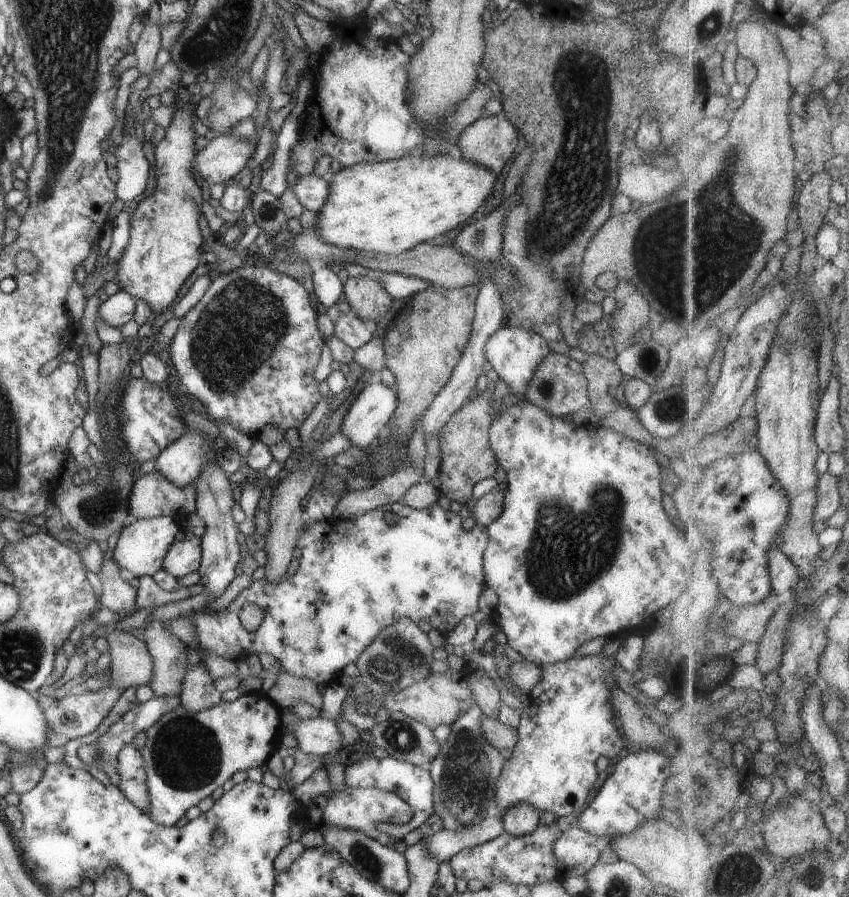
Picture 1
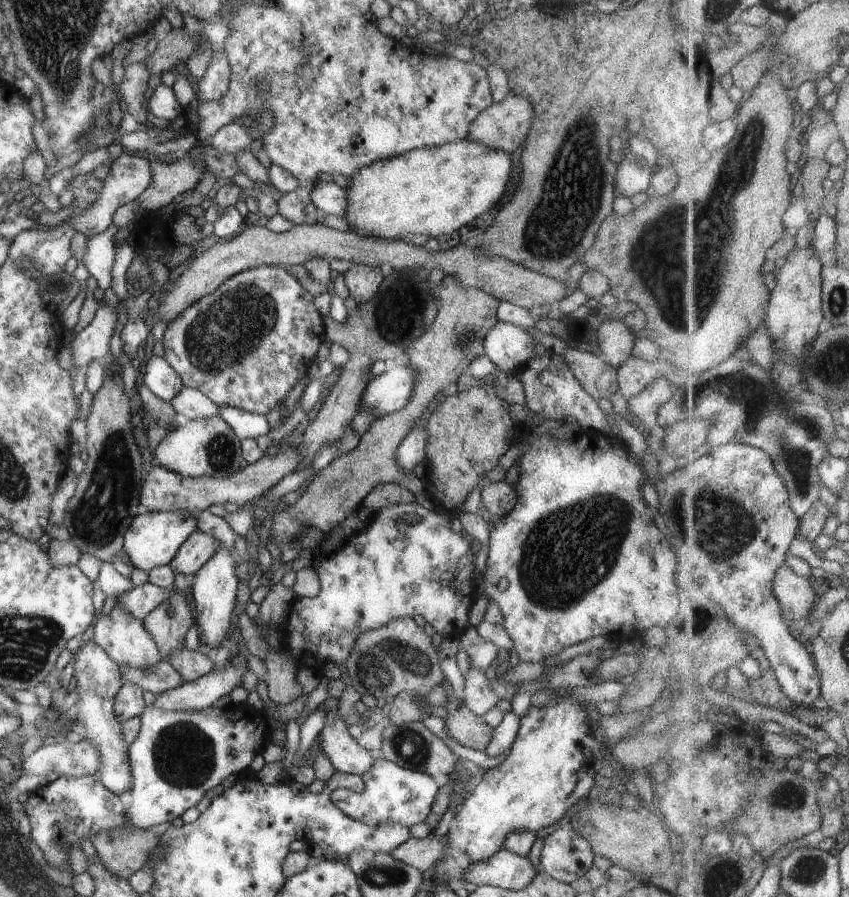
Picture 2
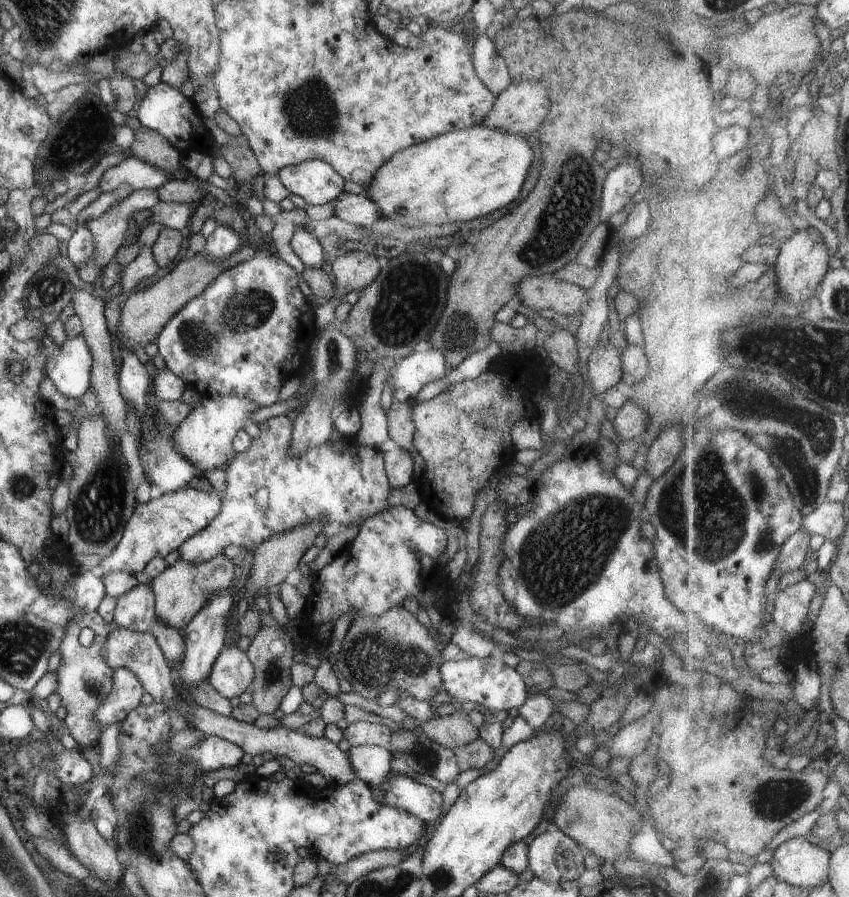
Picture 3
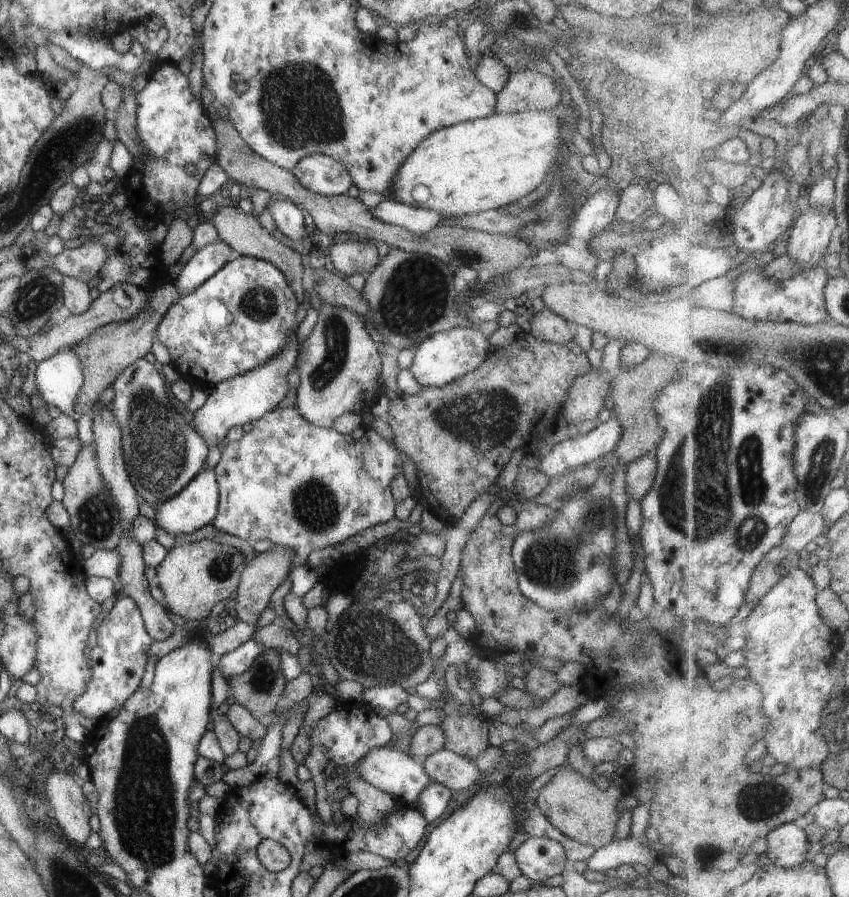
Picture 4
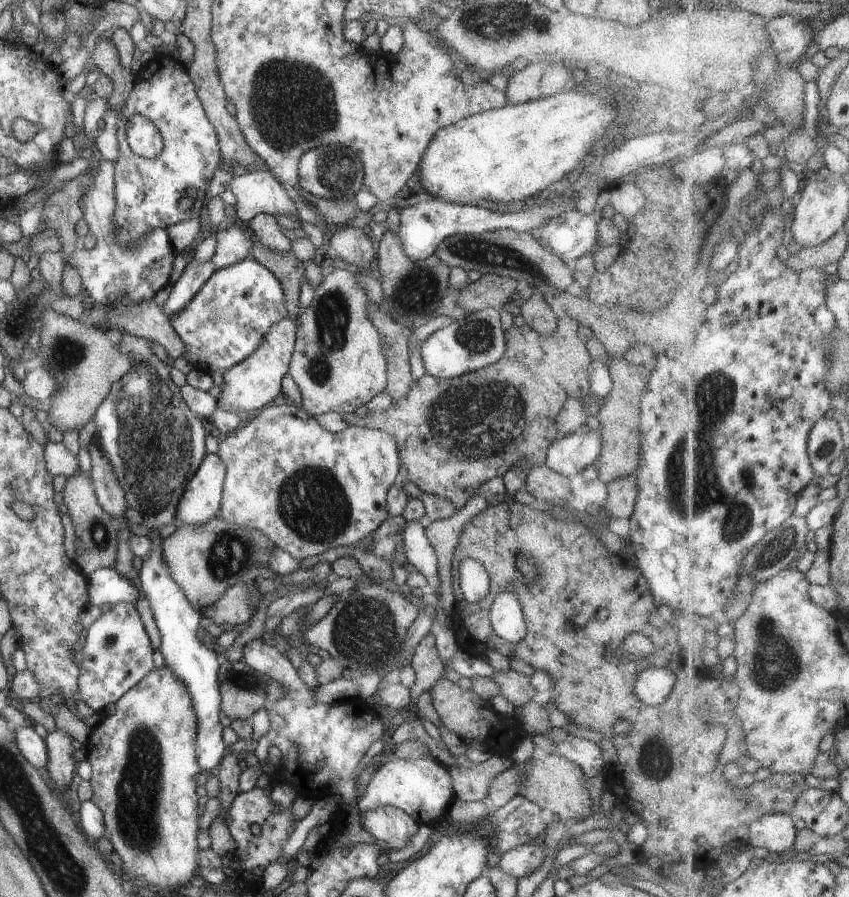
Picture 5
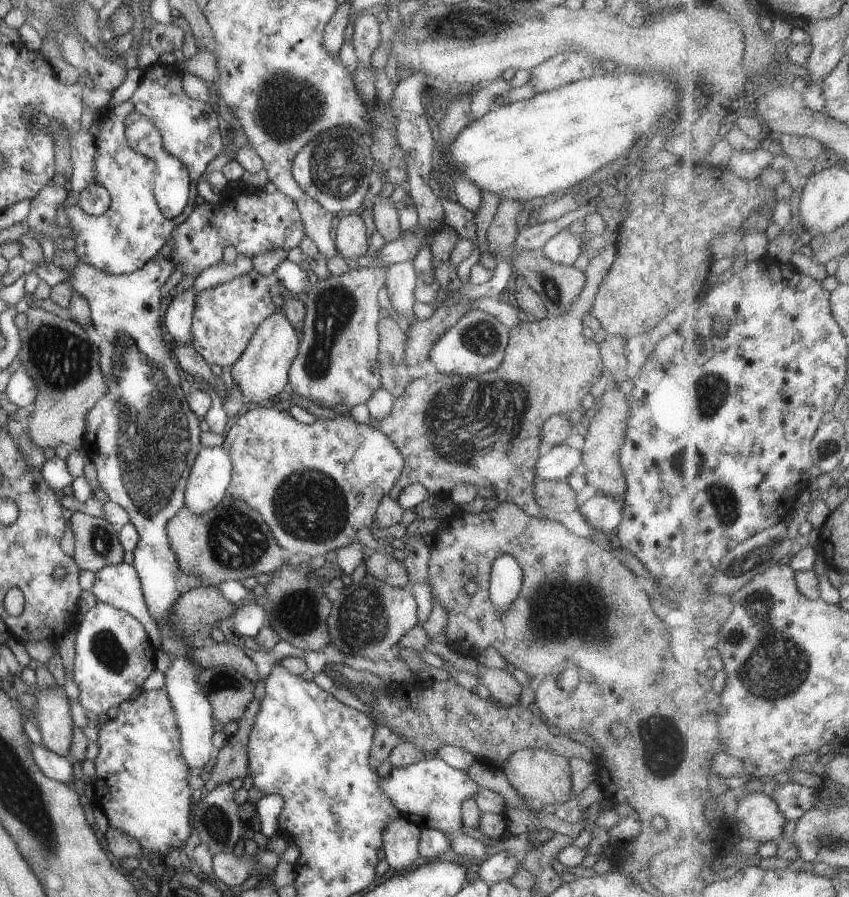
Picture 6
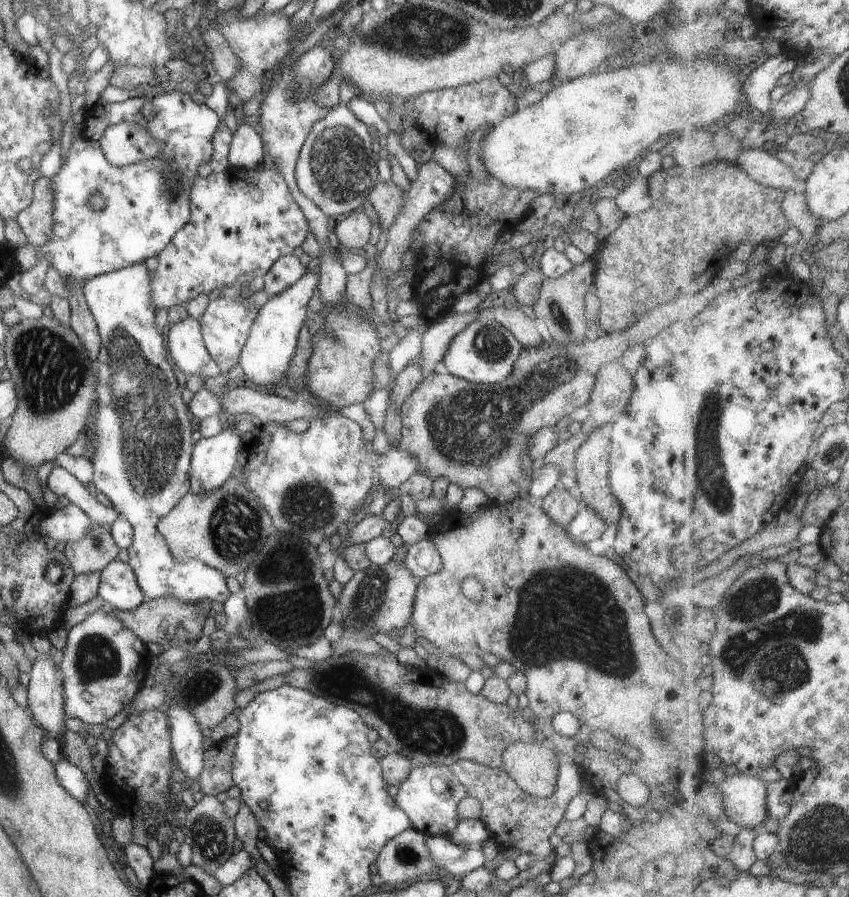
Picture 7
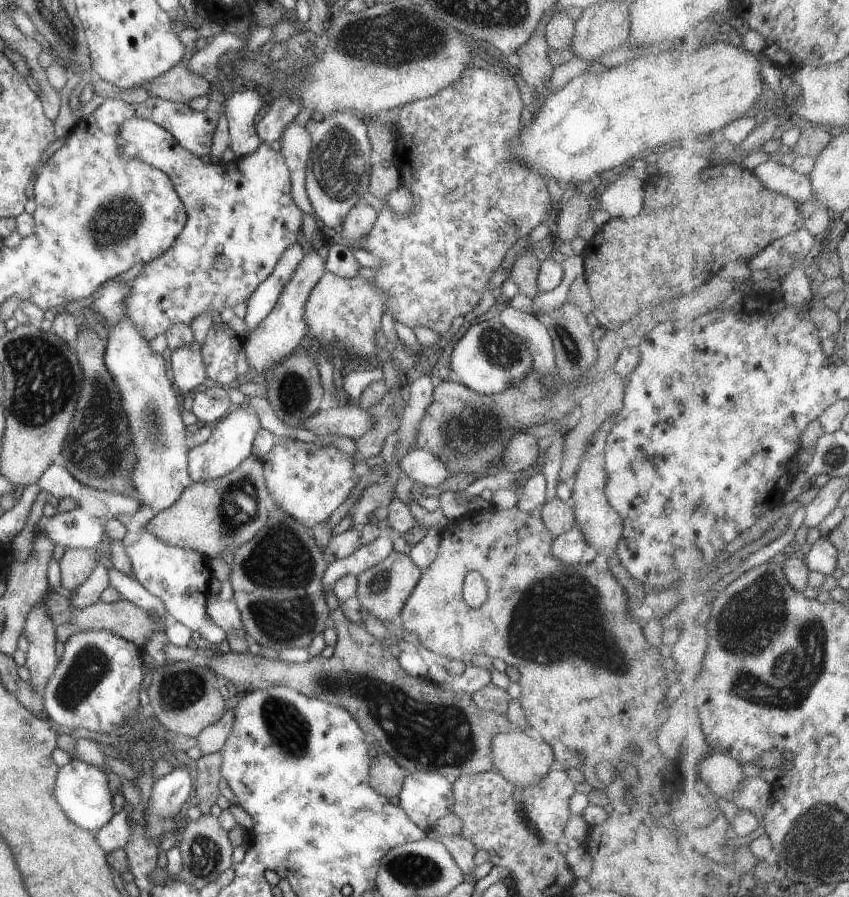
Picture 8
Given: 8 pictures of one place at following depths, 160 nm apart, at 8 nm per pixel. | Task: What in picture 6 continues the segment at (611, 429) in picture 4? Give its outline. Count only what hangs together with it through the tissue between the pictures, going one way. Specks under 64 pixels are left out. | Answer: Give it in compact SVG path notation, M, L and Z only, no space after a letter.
M553 445L543 449L537 459L535 478L537 479L564 479L571 473L579 470L581 451L565 445Z

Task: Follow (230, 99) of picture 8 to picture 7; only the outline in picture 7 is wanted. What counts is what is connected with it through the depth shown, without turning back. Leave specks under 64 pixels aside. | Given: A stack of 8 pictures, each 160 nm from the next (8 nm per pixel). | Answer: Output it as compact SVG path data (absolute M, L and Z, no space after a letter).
M238 115L238 125L230 140L228 164L235 168L251 170L263 164L266 157L261 137L255 128L248 126Z

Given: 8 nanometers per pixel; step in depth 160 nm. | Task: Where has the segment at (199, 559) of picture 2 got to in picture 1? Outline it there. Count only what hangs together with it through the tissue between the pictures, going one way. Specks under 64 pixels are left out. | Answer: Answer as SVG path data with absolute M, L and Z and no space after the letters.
M189 529L177 530L164 554L162 568L176 579L197 571L200 567L199 546L200 538Z

